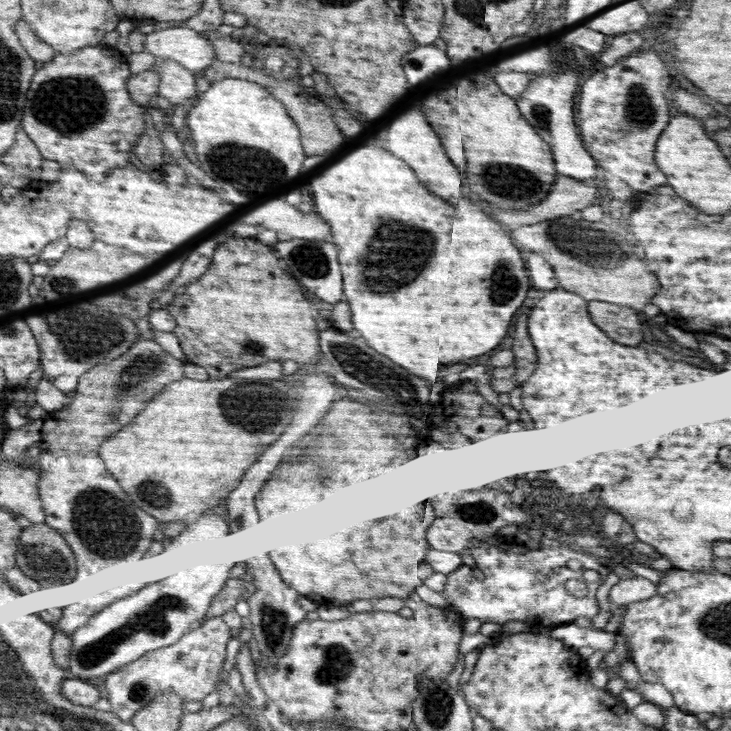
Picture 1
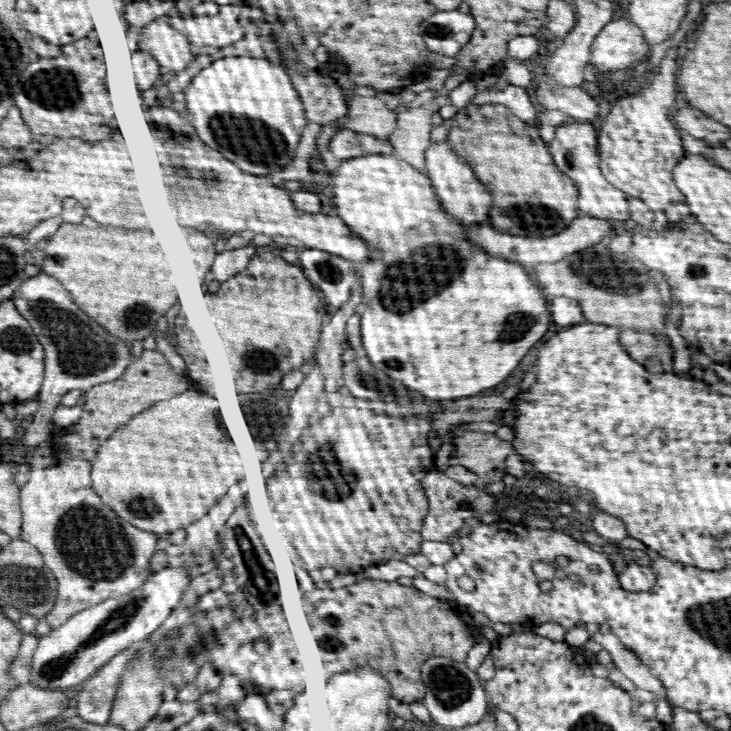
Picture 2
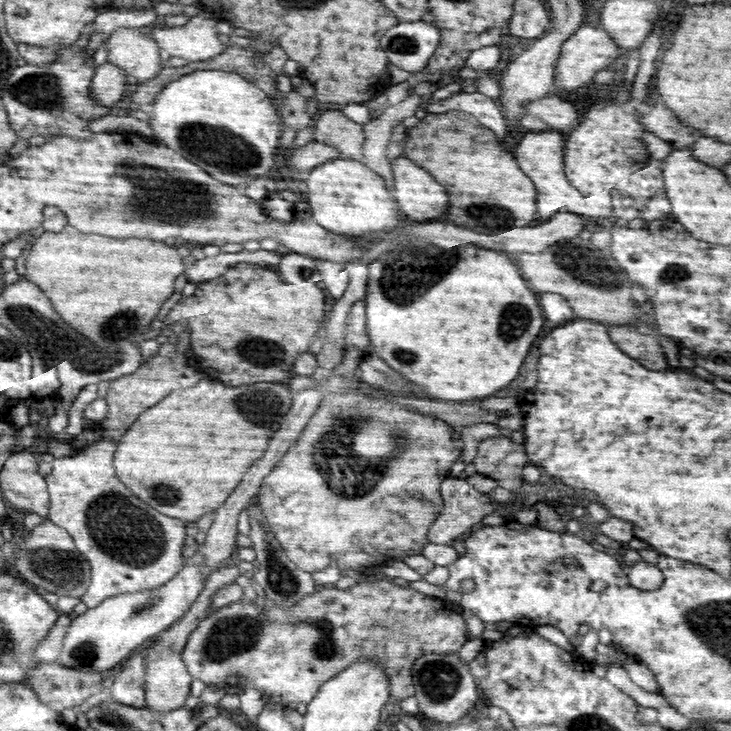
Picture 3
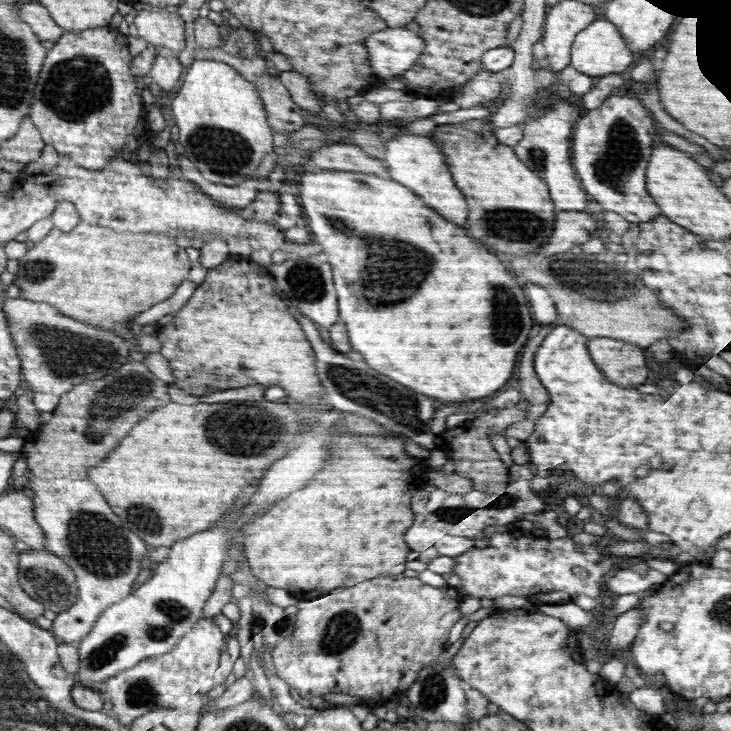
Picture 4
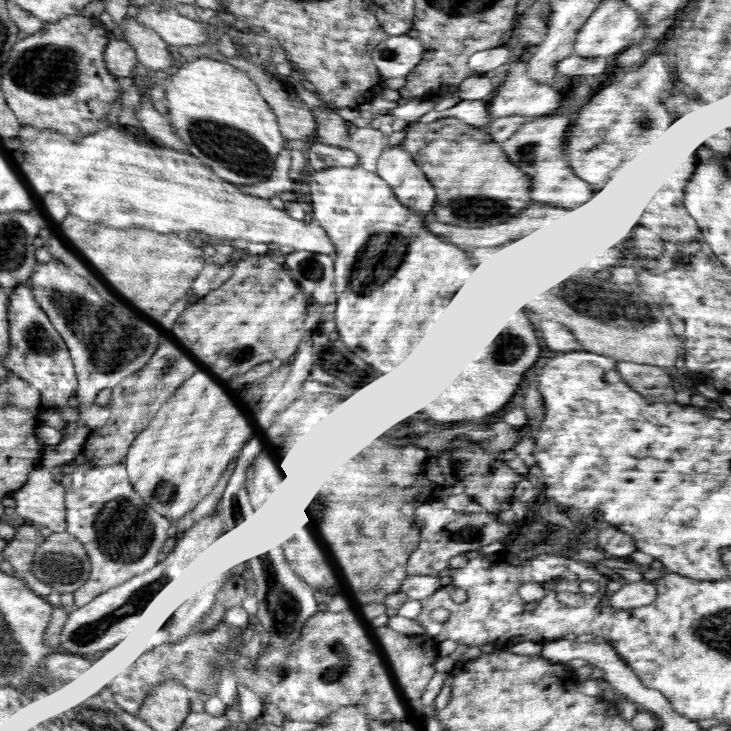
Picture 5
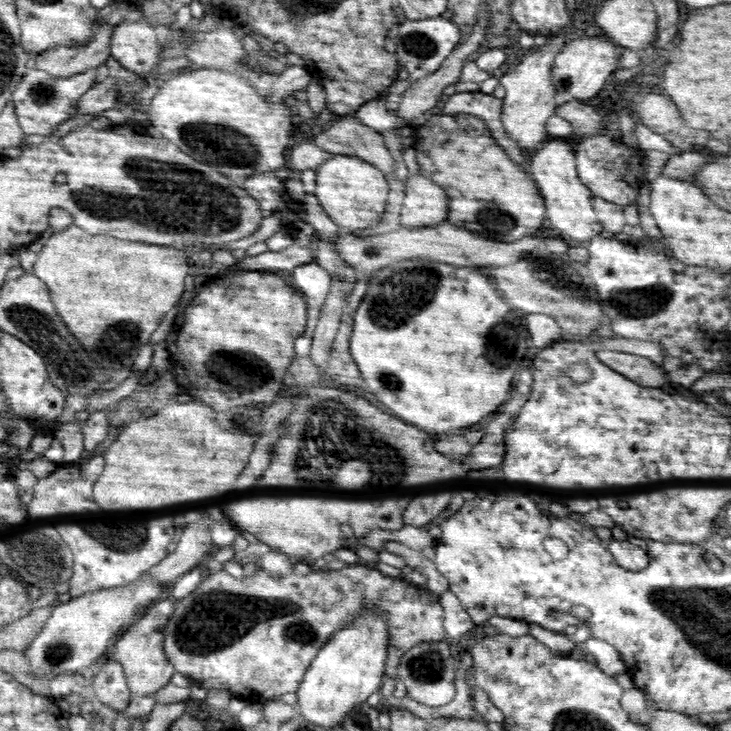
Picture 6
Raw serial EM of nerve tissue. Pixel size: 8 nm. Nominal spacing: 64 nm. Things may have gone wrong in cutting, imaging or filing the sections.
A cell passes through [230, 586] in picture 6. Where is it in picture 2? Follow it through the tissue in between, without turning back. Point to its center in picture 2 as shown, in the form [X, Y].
[384, 626]

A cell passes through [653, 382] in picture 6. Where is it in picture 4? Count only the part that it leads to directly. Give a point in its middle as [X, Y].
[624, 363]

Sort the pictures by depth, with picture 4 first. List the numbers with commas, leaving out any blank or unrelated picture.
4, 1, 5, 2, 3, 6

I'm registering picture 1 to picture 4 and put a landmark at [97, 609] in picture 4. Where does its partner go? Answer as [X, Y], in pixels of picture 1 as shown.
[102, 604]

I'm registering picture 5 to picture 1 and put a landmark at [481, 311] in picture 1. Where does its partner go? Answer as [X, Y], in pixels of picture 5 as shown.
[487, 368]

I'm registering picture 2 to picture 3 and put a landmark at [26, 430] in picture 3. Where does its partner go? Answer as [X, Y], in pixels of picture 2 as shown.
[2, 438]

